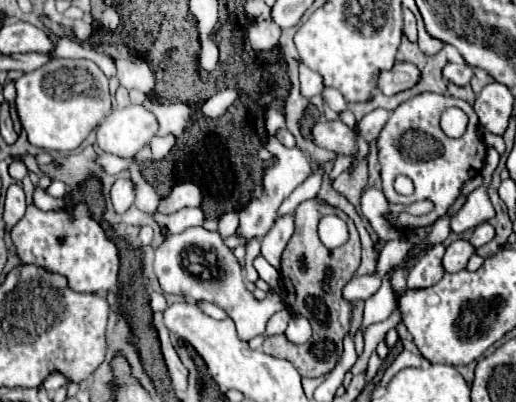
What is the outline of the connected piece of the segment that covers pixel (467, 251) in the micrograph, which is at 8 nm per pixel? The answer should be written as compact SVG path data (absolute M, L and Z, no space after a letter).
M460 237L446 248L444 259L442 259L444 269L446 269L448 273L456 273L456 271L466 269L466 263L468 263L468 259L470 259L474 253L476 253L476 249L474 249L470 242Z

